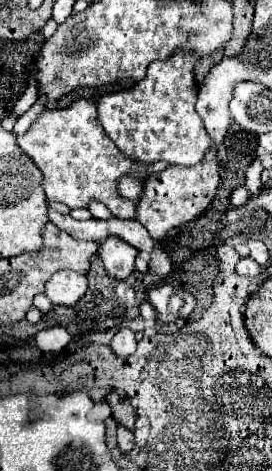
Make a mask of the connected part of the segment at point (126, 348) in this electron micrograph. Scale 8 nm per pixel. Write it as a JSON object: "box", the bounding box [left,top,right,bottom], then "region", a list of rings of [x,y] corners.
{"box":[110,328,136,356],"region":[[[120,328],[118,334],[112,338],[110,346],[112,346],[112,350],[114,350],[118,356],[130,356],[130,354],[136,350],[134,332],[132,332],[130,328]]]}

